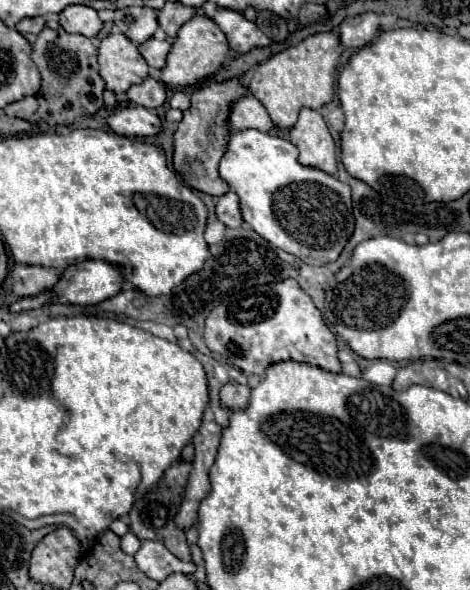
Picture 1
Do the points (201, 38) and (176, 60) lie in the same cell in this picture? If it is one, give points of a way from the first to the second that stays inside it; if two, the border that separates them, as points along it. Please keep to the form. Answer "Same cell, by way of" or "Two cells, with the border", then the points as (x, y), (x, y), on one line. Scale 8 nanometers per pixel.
Same cell, by way of (192, 56)

